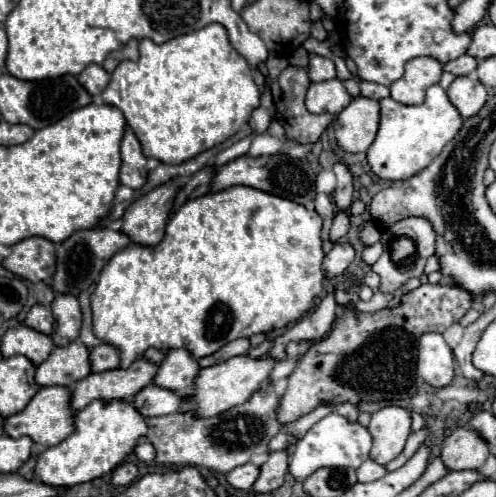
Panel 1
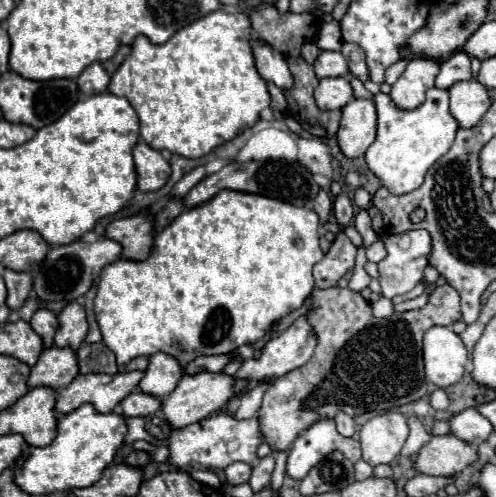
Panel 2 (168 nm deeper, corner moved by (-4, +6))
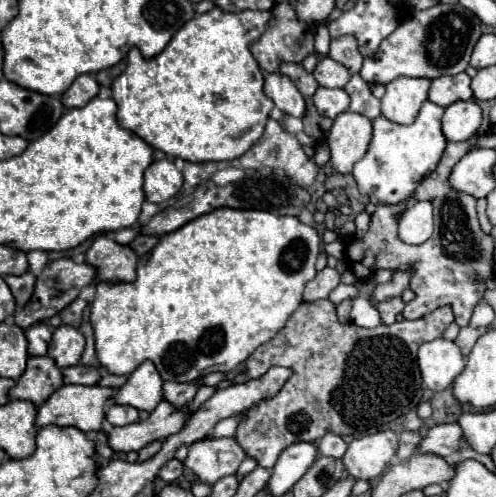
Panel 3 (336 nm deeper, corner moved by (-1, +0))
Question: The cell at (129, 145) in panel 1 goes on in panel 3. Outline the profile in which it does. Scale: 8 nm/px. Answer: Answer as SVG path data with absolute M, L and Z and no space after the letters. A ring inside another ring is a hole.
M155 160L145 170L145 198L155 204L163 204L167 198L177 194L183 184L181 172L169 160Z

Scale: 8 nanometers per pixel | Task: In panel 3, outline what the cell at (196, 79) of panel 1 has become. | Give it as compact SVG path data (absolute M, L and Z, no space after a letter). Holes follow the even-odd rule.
M213 8L189 20L171 38L169 46L165 46L161 54L145 58L139 48L131 48L127 54L127 68L125 60L121 60L119 64L97 72L95 78L101 86L111 86L113 100L119 106L119 124L135 132L151 148L161 150L171 158L183 158L187 162L235 160L237 156L243 156L261 138L265 122L273 110L273 100L269 100L263 92L263 72L257 60L253 60L253 54L249 52L249 44L263 34L265 24L269 20L271 10L223 12L221 8Z

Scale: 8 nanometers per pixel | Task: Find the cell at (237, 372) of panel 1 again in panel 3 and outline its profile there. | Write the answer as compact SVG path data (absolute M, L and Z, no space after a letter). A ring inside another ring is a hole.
M161 400L157 408L143 422L133 422L121 428L111 428L109 446L117 452L139 452L145 444L153 440L165 440L171 434L181 432L189 418L189 412L177 412L173 404Z

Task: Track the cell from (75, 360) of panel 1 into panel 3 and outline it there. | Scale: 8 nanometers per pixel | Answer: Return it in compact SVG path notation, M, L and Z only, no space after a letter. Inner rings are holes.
M31 356L27 368L11 388L11 400L29 400L41 406L57 388L63 386L63 370L57 368L51 356Z

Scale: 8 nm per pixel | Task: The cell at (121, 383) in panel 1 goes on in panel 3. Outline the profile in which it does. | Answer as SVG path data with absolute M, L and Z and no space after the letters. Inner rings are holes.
M63 384L57 392L49 396L39 406L37 412L37 426L57 424L57 426L75 426L83 432L101 430L101 424L105 420L105 410L109 404L113 404L113 398L117 394L117 388L105 388L105 386L79 386L79 384Z

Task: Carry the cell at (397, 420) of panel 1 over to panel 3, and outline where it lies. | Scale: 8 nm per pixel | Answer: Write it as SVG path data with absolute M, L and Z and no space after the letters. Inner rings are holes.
M381 430L355 438L343 456L345 470L355 478L375 480L389 466L391 458L397 452L397 446L399 436L393 430Z

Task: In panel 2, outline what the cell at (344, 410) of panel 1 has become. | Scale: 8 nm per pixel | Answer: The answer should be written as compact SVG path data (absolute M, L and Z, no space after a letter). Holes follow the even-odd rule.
M338 414L338 416L334 418L334 422L336 422L336 430L338 430L342 436L346 436L346 438L352 438L352 436L354 436L354 432L356 432L354 420L352 420L348 414Z

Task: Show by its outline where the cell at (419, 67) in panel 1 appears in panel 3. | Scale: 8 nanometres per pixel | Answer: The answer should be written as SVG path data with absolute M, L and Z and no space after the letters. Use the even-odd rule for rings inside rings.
M401 76L387 84L387 92L381 98L381 114L397 124L411 124L419 114L421 104L427 100L431 80Z

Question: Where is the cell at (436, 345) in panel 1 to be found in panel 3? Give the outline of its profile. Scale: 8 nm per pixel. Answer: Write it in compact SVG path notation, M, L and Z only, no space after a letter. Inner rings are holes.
M437 338L421 344L419 348L419 370L423 384L433 390L445 390L463 372L465 358L461 356L455 342Z

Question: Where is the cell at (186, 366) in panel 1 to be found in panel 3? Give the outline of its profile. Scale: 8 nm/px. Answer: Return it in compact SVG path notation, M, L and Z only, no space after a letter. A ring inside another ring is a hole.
M147 360L119 388L115 402L151 412L163 400L161 388L163 388L161 374L157 372L155 364Z

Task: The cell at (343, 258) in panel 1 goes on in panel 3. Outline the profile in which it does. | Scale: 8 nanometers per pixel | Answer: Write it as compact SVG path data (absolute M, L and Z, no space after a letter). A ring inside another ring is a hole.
M325 266L325 268L323 268L321 272L317 272L317 276L305 286L303 300L307 300L307 302L315 302L315 300L327 298L329 292L339 284L339 278L341 278L341 274L337 272L337 268Z

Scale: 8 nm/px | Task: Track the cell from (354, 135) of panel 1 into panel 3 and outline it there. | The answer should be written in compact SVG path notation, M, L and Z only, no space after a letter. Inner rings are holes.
M341 112L333 120L327 144L331 148L331 164L337 172L347 174L361 160L371 142L371 120L357 112Z

